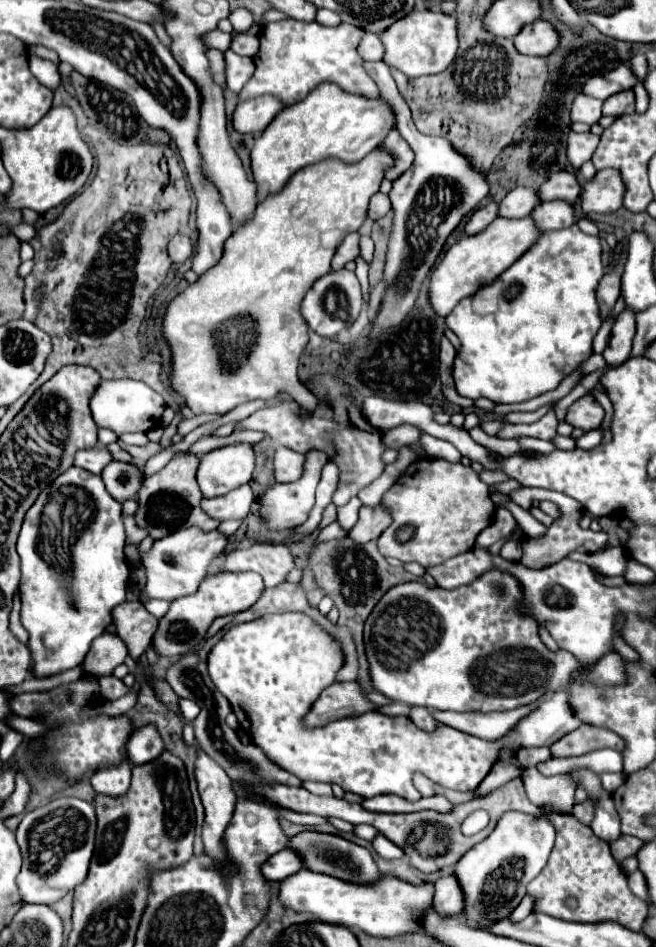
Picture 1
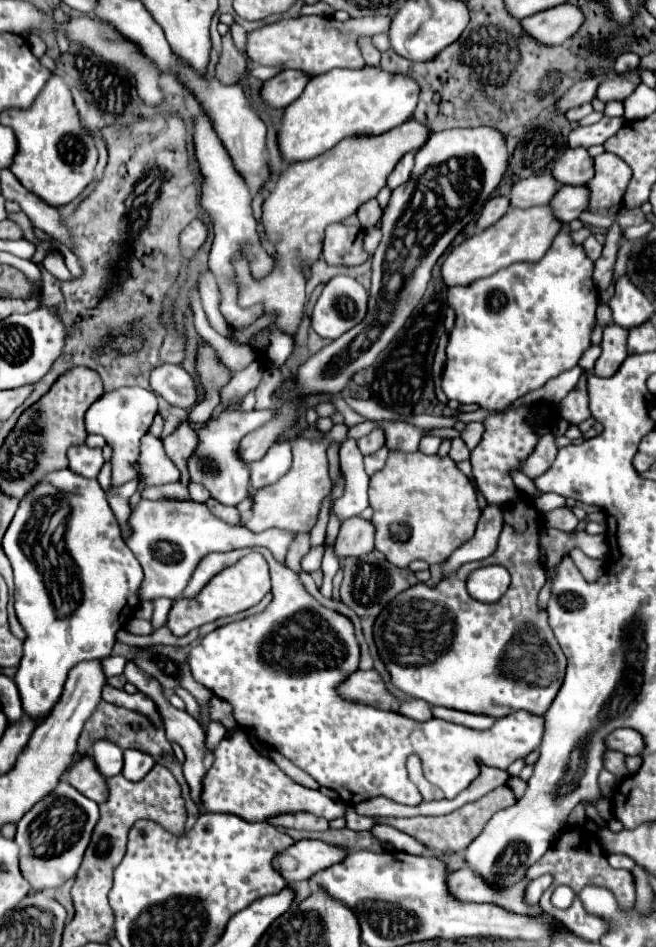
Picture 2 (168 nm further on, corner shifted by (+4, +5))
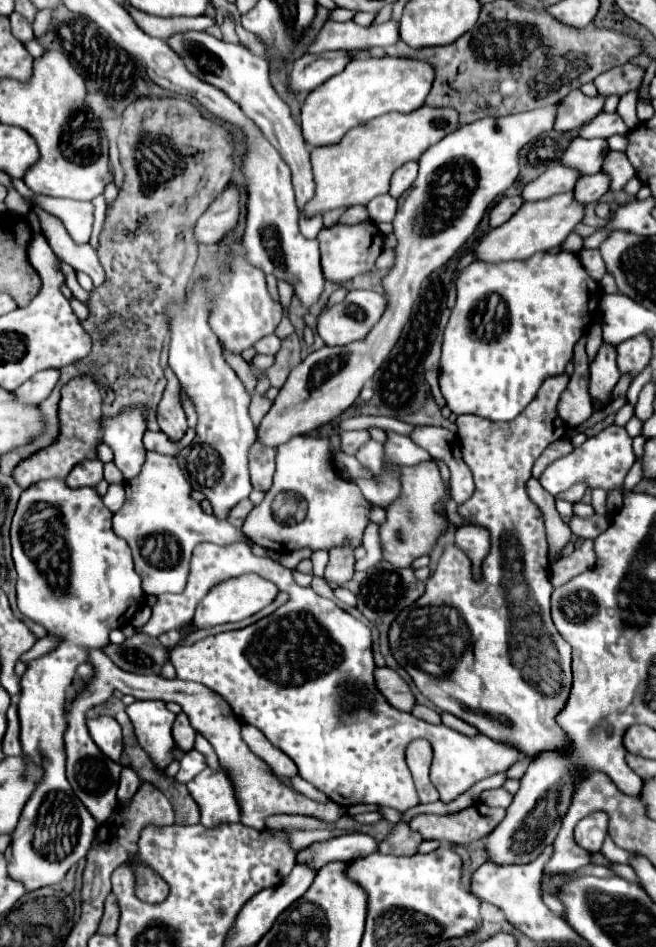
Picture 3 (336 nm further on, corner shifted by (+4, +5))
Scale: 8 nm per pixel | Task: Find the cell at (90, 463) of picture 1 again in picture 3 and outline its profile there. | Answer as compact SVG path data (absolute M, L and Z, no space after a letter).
M87 458L85 462L79 462L67 476L67 484L71 488L81 488L81 486L95 486L103 478L103 462L99 458Z

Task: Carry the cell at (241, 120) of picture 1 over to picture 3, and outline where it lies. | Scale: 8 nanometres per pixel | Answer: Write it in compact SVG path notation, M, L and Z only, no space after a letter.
M333 50L321 54L307 54L291 64L291 72L287 76L291 94L309 94L317 86L321 86L329 76L339 74L349 62L347 50Z

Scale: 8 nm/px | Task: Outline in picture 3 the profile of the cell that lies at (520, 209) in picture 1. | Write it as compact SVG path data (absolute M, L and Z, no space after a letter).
M555 164L553 168L543 172L539 178L529 182L521 192L521 198L525 198L525 202L535 202L535 200L551 198L561 192L569 192L569 190L573 190L577 178L579 178L577 170Z

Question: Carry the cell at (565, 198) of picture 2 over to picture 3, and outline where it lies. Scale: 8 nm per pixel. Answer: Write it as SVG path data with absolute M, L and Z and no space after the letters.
M593 174L593 176L581 176L577 180L577 186L573 190L577 202L583 202L583 206L597 202L605 192L609 190L609 176L607 174Z

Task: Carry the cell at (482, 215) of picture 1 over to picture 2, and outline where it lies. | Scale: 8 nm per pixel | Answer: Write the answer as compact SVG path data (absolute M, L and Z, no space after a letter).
M495 196L491 198L485 206L483 206L483 212L477 220L477 226L479 230L485 230L489 226L493 226L499 218L503 218L511 208L511 202L509 202L509 196Z

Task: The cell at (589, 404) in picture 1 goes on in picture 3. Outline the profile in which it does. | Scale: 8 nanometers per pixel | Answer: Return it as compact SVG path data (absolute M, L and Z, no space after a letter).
M587 334L581 336L581 342L577 342L575 346L575 356L573 356L575 372L557 404L559 416L571 428L585 422L593 412L593 400L589 396L589 360L585 354L585 342Z

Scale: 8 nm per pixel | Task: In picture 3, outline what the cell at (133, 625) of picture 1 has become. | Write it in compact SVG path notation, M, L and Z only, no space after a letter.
M177 714L175 724L173 724L173 740L177 742L177 748L179 748L179 750L183 750L183 752L193 750L195 730L193 730L193 726L189 724L187 714Z

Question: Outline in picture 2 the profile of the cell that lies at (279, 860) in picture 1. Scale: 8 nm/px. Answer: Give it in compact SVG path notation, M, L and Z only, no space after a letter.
M299 840L287 852L281 852L273 866L287 882L309 880L313 874L343 862L347 850L343 846L331 846L321 840Z

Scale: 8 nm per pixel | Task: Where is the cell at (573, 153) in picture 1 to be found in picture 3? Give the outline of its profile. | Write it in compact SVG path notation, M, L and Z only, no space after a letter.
M601 112L599 116L595 116L591 122L587 122L581 128L579 136L581 138L609 138L613 134L625 134L625 132L629 132L629 128L625 126L619 114Z

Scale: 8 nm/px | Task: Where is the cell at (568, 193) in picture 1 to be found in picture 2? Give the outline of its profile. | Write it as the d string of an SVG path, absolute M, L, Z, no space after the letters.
M567 148L553 168L553 178L557 178L559 184L587 184L589 178L593 178L593 158L587 148Z

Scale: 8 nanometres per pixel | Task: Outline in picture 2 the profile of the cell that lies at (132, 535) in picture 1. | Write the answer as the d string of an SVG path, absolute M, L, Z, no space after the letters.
M133 386L121 388L109 394L103 394L85 414L85 428L91 434L99 434L113 448L111 470L113 470L113 486L125 484L127 480L137 478L137 470L133 468L139 454L139 440L147 434L153 418L157 414L157 396L151 390Z

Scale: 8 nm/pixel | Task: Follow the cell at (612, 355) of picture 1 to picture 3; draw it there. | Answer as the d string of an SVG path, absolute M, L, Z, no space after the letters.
M601 344L595 360L591 362L591 384L589 392L593 402L605 402L605 398L611 394L619 380L619 370L617 370L617 350L613 346Z

